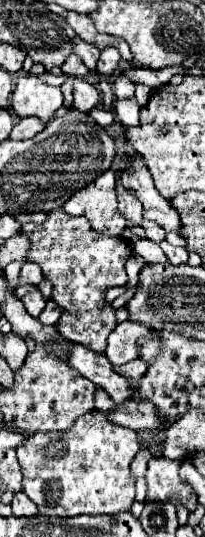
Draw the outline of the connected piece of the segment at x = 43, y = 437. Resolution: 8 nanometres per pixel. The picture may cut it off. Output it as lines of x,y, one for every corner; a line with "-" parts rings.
93,411
91,415
83,415
75,421
75,425
67,431
39,431
27,437
23,445
19,445
17,457
23,471
23,491
25,495
37,503
39,513
57,515
57,517
75,517
75,515
113,515
115,511
129,511
135,501
135,479
131,475
131,459
141,449
139,435
127,427
111,423
103,413

